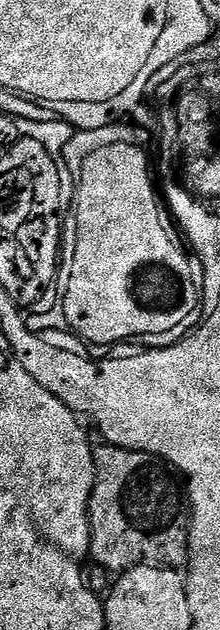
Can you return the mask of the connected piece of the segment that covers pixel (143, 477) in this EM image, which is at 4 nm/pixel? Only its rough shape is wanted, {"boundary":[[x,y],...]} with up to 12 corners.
{"boundary":[[94,448],[92,560],[113,574],[185,569],[179,473]]}

